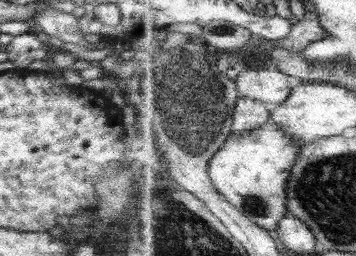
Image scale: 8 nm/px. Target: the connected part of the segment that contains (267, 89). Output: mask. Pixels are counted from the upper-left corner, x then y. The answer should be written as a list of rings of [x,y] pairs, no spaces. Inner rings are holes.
[[[249,69],[238,77],[237,88],[242,98],[257,99],[269,106],[280,105],[291,97],[296,81],[280,69]]]

